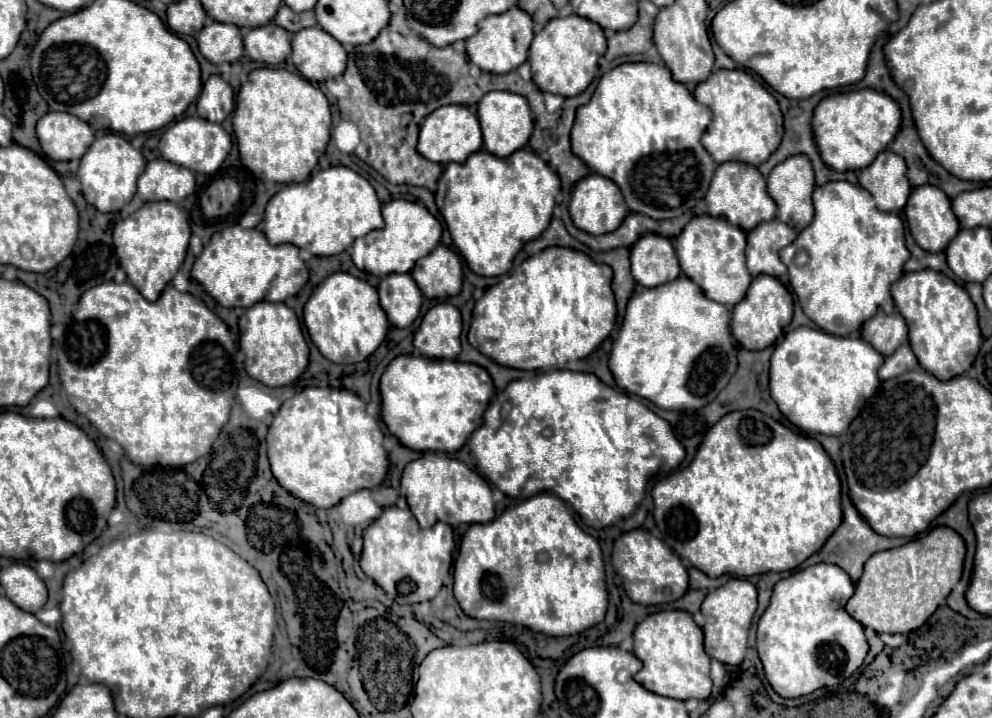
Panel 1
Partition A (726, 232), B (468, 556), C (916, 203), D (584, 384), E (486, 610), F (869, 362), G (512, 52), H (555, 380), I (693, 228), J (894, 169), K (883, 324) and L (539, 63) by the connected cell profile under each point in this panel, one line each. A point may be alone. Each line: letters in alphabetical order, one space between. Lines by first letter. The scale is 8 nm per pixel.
A I
B E
C
D H
F
G
J
K
L

